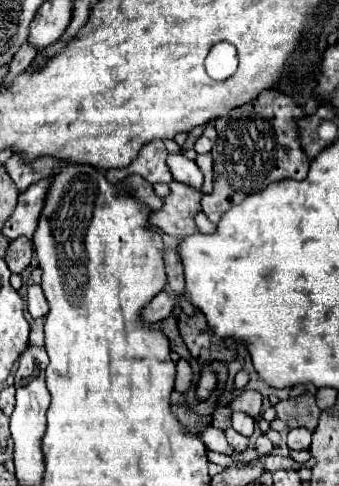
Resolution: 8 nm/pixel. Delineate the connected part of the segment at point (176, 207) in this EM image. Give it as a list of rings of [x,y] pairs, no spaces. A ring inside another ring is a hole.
[[[171,181],[169,189],[171,193],[163,199],[163,207],[149,215],[149,223],[161,233],[167,233],[177,239],[197,233],[193,217],[197,211],[201,211],[203,193],[177,181]]]

